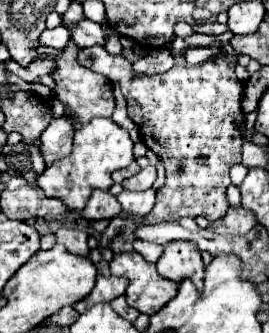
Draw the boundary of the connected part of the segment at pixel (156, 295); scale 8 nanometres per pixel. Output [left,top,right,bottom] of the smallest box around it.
[110,252,178,316]

